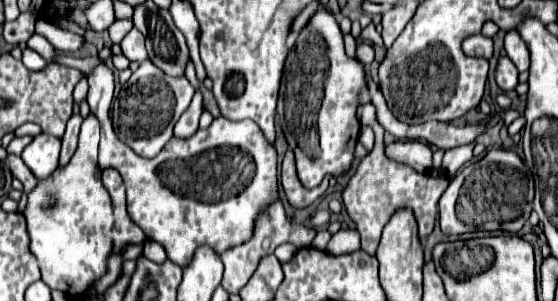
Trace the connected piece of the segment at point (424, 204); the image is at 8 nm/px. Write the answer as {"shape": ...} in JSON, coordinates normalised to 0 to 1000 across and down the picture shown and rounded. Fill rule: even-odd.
{"shape":[[[649,346],[642,359],[642,385],[645,385],[645,405],[652,405],[656,419],[663,419],[674,439],[674,485],[642,545],[634,585],[627,591],[620,631],[613,638],[613,658],[616,658],[616,678],[620,678],[620,698],[624,698],[627,724],[638,738],[638,757],[642,757],[642,771],[649,784],[649,831],[659,837],[659,844],[674,844],[685,757],[699,731],[699,718],[706,711],[706,698],[717,691],[717,684],[731,684],[731,691],[742,698],[746,731],[749,731],[753,797],[763,797],[767,777],[778,757],[778,738],[781,738],[781,678],[785,678],[785,658],[799,631],[803,605],[781,598],[771,578],[749,578],[731,545],[710,538],[710,532],[703,532],[703,525],[692,518],[688,485],[685,485],[685,419],[681,419],[681,405],[674,392],[670,346]]]}

